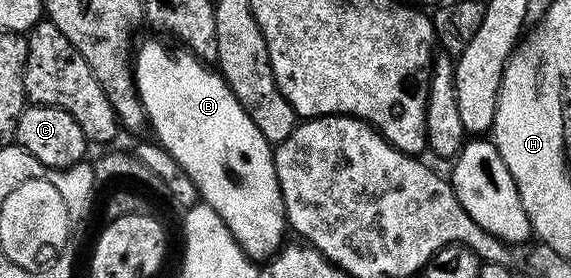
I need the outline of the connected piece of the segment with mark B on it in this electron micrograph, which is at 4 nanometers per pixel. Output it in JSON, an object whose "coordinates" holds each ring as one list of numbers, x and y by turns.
{"coordinates":[[157,38,147,39,142,46,140,43,133,60,133,78,137,81,137,91,148,125,151,130,153,126,157,133,154,134,156,141,181,165,183,172,191,176,200,201,219,212,245,255,254,260,272,258,281,249,286,241,285,234,287,235,285,205,273,163,274,147,265,139,263,132,255,128,251,116,247,116,239,100,235,100,231,88,216,69,210,68,180,45,173,44,173,47,169,47,168,41]]}

